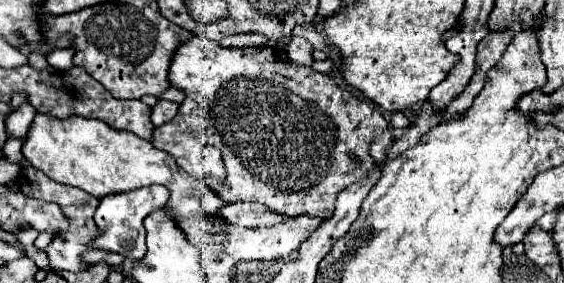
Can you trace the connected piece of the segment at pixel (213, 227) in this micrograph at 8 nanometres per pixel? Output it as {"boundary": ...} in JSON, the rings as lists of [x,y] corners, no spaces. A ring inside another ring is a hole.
{"boundary":[[[36,114],[24,138],[22,154],[34,168],[42,170],[52,180],[86,190],[96,198],[150,184],[166,186],[170,190],[166,206],[174,210],[174,218],[188,234],[188,240],[202,248],[210,242],[214,232],[224,230],[224,222],[216,218],[224,202],[216,198],[214,190],[206,182],[192,178],[174,162],[172,156],[168,156],[168,152],[154,148],[150,140],[132,132],[116,130],[106,122],[80,116],[54,118],[52,114]]]}

